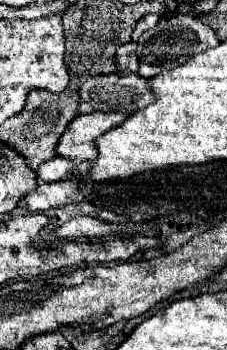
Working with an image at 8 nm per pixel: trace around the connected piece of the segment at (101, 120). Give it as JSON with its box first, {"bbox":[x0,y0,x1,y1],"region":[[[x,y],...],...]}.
{"bbox":[56,113,128,161],"region":[[[88,113],[88,115],[76,115],[68,123],[66,131],[58,139],[56,157],[64,157],[64,159],[72,159],[72,161],[92,161],[92,157],[96,157],[96,147],[92,145],[92,141],[100,133],[106,133],[108,129],[114,129],[116,125],[120,125],[120,121],[124,121],[126,117],[128,117],[126,113]]]}

